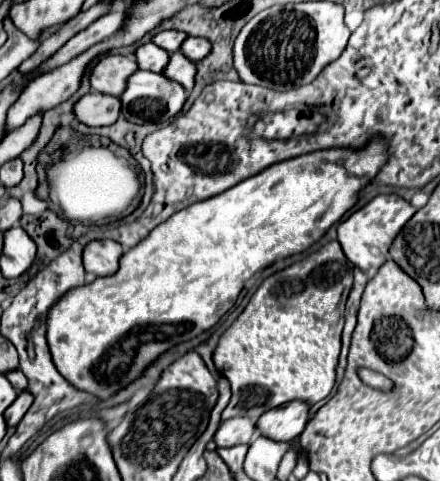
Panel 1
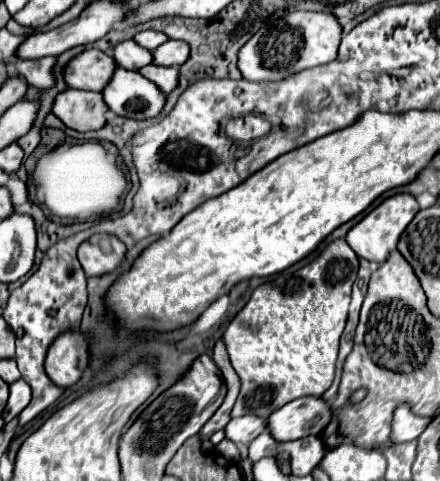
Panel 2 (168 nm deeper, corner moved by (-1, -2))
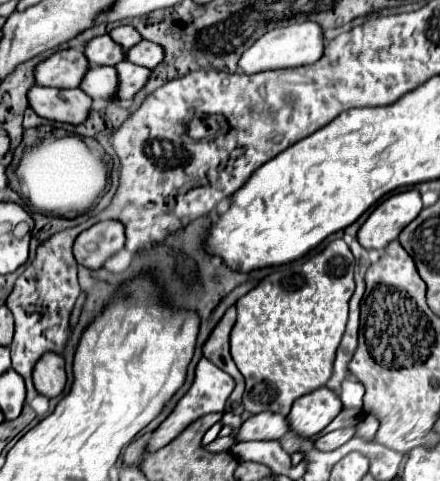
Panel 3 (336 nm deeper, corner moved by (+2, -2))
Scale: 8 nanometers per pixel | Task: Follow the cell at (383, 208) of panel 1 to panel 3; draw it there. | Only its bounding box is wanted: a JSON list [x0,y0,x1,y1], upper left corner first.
[359,190,423,252]

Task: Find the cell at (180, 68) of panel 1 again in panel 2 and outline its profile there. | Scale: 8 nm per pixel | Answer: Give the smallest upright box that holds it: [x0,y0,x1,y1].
[138,64,178,94]

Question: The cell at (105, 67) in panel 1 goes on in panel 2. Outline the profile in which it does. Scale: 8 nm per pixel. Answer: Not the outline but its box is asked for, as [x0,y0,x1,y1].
[64,48,116,92]

